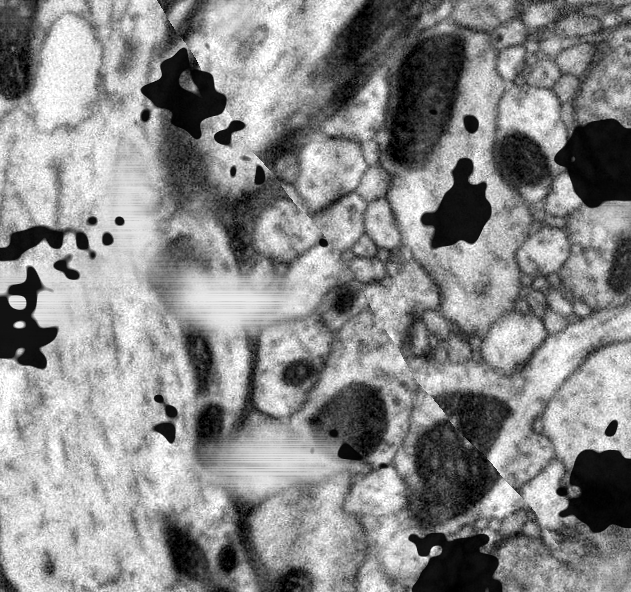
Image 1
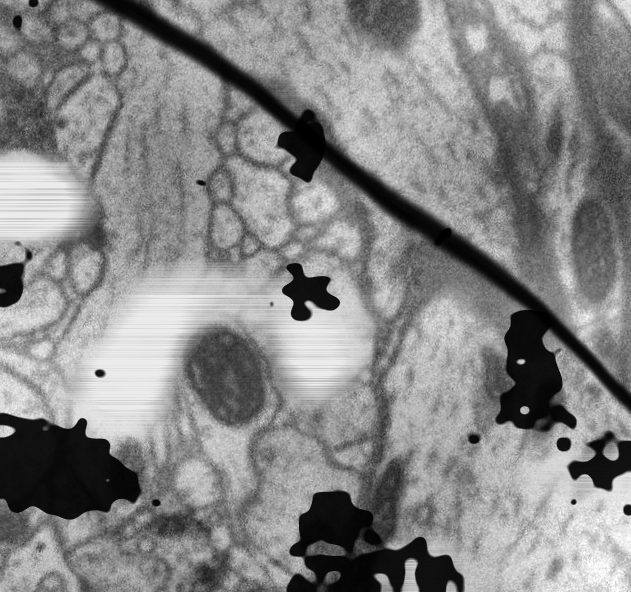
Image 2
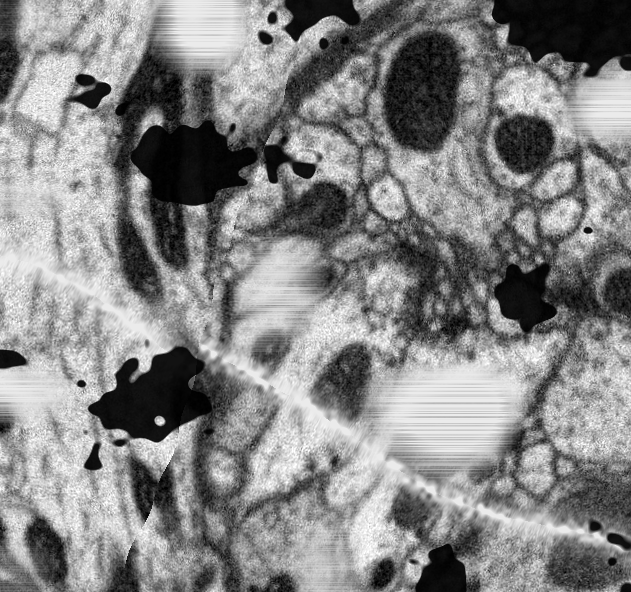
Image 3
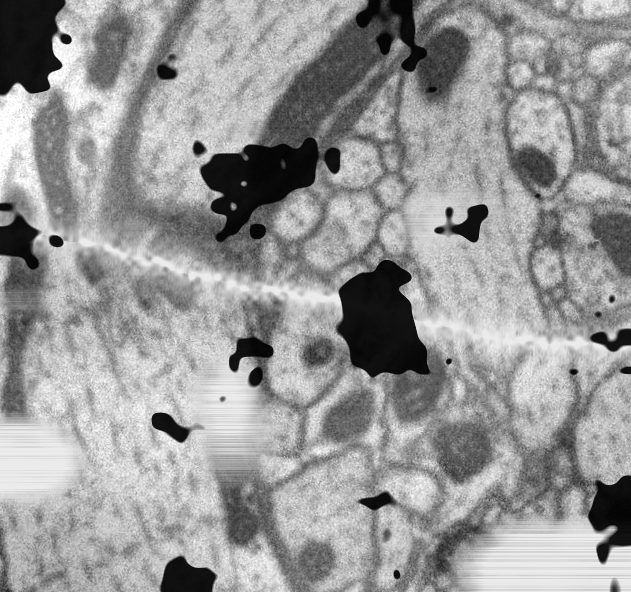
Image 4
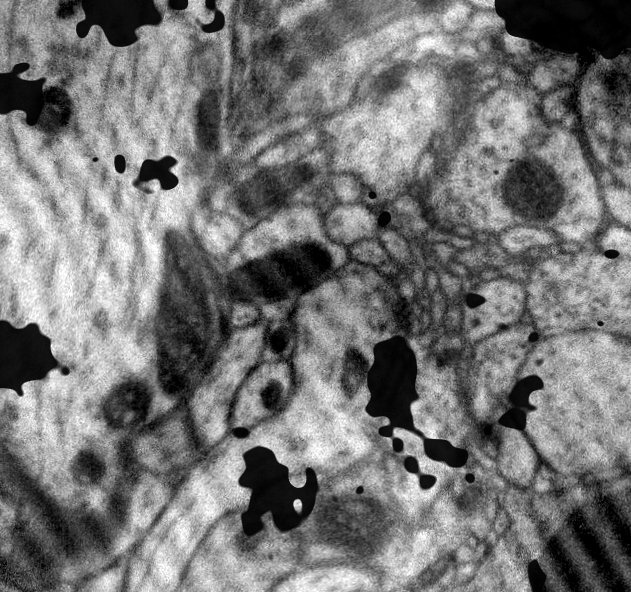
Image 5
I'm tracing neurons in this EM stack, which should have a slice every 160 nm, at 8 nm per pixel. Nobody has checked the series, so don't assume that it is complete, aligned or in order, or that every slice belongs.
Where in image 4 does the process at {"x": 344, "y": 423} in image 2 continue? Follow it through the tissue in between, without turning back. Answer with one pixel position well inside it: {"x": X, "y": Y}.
{"x": 276, "y": 428}

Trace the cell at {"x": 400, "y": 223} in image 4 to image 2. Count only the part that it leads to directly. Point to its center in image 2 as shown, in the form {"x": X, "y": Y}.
{"x": 227, "y": 229}

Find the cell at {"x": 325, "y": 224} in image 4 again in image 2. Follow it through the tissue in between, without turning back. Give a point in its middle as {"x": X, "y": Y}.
{"x": 261, "y": 194}

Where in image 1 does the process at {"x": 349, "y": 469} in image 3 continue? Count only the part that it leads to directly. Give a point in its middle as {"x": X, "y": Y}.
{"x": 381, "y": 492}

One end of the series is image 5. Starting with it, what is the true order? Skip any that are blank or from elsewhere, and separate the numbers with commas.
5, 3, 1, 4, 2

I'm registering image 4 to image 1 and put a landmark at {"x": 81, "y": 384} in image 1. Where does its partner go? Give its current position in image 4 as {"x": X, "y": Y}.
{"x": 81, "y": 375}

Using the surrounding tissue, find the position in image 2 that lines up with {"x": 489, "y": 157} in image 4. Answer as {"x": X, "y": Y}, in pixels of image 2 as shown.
{"x": 144, "y": 145}

